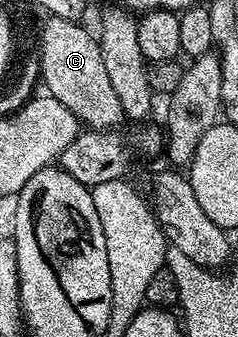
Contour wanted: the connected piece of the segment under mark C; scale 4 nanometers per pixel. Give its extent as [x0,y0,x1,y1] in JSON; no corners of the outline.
[40,16,124,130]

